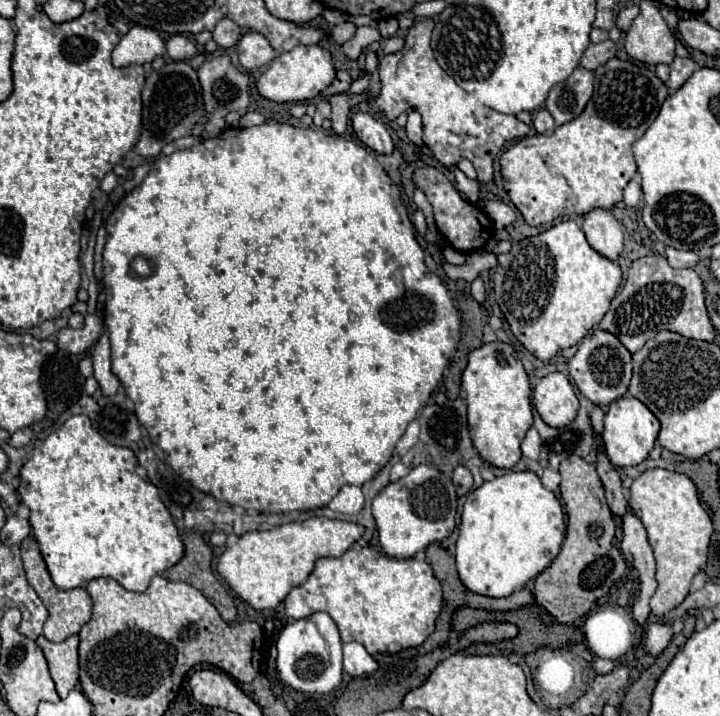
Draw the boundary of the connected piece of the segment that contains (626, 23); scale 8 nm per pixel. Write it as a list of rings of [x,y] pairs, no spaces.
[[[634,5],[634,7],[626,7],[624,11],[620,11],[620,15],[618,15],[618,19],[616,19],[616,25],[622,29],[622,31],[626,31],[630,25],[632,25],[632,21],[634,21],[634,17],[638,15],[638,7]]]

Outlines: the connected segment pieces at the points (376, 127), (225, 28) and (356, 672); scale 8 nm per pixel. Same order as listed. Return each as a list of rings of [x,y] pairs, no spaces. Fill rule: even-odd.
[[[354,113],[352,127],[354,127],[358,139],[364,145],[368,145],[372,151],[376,151],[378,155],[392,155],[394,143],[392,143],[390,133],[370,113]]]
[[[222,19],[222,21],[218,21],[216,29],[212,31],[214,41],[216,41],[218,47],[222,47],[222,49],[230,49],[230,47],[234,47],[234,45],[238,43],[240,35],[242,35],[242,29],[240,29],[234,21],[230,21],[230,19]]]
[[[344,643],[344,671],[350,677],[368,677],[378,671],[378,663],[360,643]]]

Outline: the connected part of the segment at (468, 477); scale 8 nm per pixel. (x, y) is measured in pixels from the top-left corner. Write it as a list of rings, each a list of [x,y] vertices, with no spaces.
[[[458,465],[458,467],[454,469],[452,481],[454,481],[456,493],[458,493],[460,497],[462,497],[462,495],[466,495],[466,493],[472,489],[472,473],[470,473],[464,465]]]

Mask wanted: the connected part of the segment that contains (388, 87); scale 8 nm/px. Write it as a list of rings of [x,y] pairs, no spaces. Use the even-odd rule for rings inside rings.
[[[418,19],[414,23],[414,27],[406,35],[406,45],[402,47],[400,59],[396,61],[396,57],[398,57],[398,53],[396,53],[396,55],[386,55],[388,59],[382,59],[378,63],[380,81],[384,83],[384,93],[380,89],[380,93],[374,97],[374,101],[370,105],[376,107],[378,111],[382,111],[390,121],[396,121],[396,117],[400,113],[404,113],[404,109],[418,107],[418,111],[422,115],[422,123],[424,123],[424,137],[422,139],[428,145],[428,149],[432,151],[432,155],[448,169],[456,167],[460,159],[468,159],[474,165],[476,173],[478,173],[478,181],[480,183],[490,183],[494,179],[494,157],[496,157],[496,153],[506,143],[526,137],[530,133],[530,127],[526,123],[518,121],[514,115],[504,115],[504,113],[498,113],[498,111],[494,111],[490,107],[480,105],[478,99],[472,93],[466,93],[464,89],[458,87],[456,81],[450,75],[446,75],[442,71],[442,67],[434,59],[434,53],[430,49],[432,29],[434,29],[434,21],[432,19]]]

